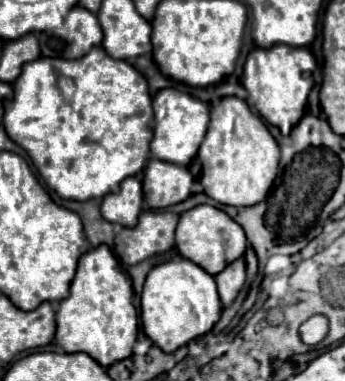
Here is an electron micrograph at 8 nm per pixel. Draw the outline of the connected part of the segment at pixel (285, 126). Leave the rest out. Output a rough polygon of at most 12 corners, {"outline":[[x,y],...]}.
{"outline":[[250,51],[248,103],[288,135],[314,87],[314,55]]}

